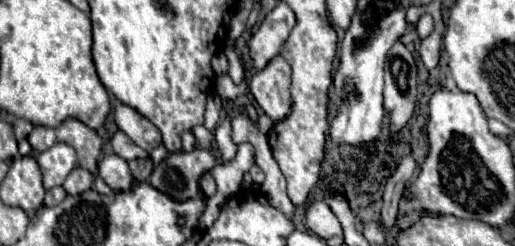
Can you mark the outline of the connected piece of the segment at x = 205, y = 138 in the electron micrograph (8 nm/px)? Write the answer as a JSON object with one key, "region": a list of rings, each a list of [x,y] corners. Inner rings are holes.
{"region":[[[196,126],[192,132],[194,132],[194,136],[196,136],[196,142],[198,142],[198,146],[200,146],[200,148],[208,148],[208,150],[210,150],[210,146],[212,146],[212,140],[214,140],[212,132],[210,132],[210,130],[206,130],[204,126]]]}

